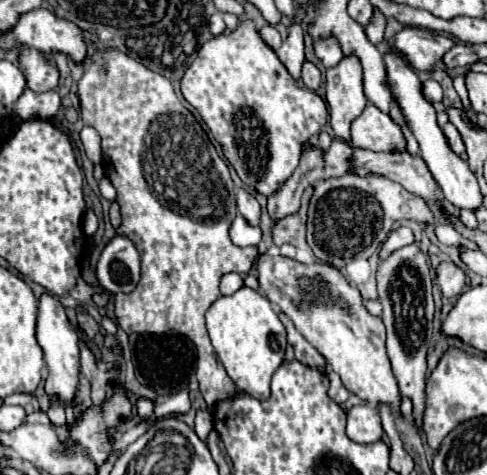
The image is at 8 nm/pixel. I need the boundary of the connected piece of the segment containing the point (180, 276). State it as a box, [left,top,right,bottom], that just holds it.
[78,48,258,404]

